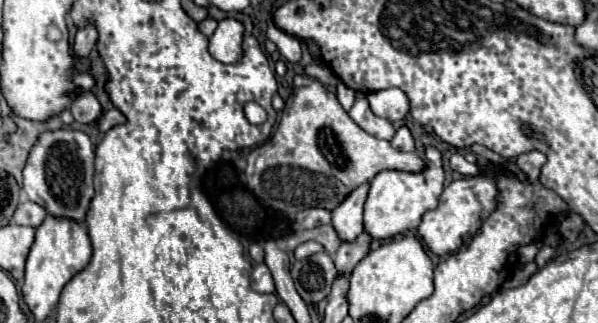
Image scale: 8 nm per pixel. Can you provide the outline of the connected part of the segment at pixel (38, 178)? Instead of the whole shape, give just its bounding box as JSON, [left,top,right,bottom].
[22,127,94,221]

